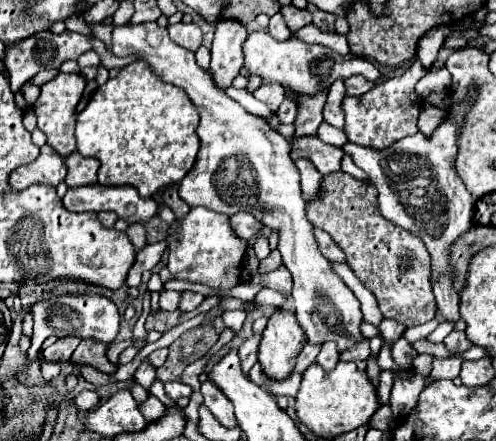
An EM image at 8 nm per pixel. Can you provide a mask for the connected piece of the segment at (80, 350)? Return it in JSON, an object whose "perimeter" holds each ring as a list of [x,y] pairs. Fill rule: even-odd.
{"perimeter":[[[83,339],[79,343],[79,347],[73,351],[70,360],[75,363],[91,365],[95,369],[117,369],[115,365],[111,365],[107,361],[107,357],[105,357],[105,345],[89,341],[89,339]]]}

